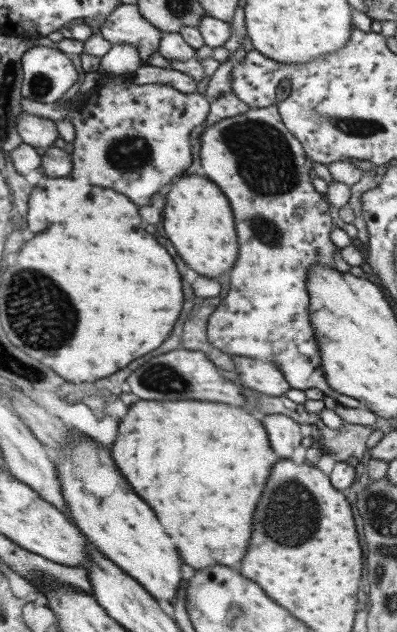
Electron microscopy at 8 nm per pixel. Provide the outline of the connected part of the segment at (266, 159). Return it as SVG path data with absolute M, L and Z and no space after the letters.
M273 107L249 108L238 116L230 116L212 126L203 127L200 158L207 178L216 182L228 196L239 244L239 258L227 275L228 296L221 300L209 316L209 342L231 356L260 358L264 362L272 362L274 366L278 366L293 389L306 391L315 387L346 408L366 409L359 401L332 391L328 385L320 364L320 347L311 324L311 299L307 288L309 271L313 264L337 270L334 257L341 249L332 243L330 237L330 232L334 230L330 214L334 212L334 208L322 193L314 189L310 181L313 160L308 157L300 141L286 128L277 109Z

